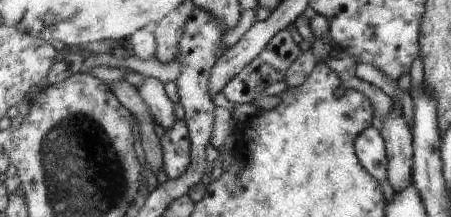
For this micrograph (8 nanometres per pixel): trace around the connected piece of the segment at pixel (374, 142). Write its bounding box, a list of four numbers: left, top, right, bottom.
[353,126,395,201]

